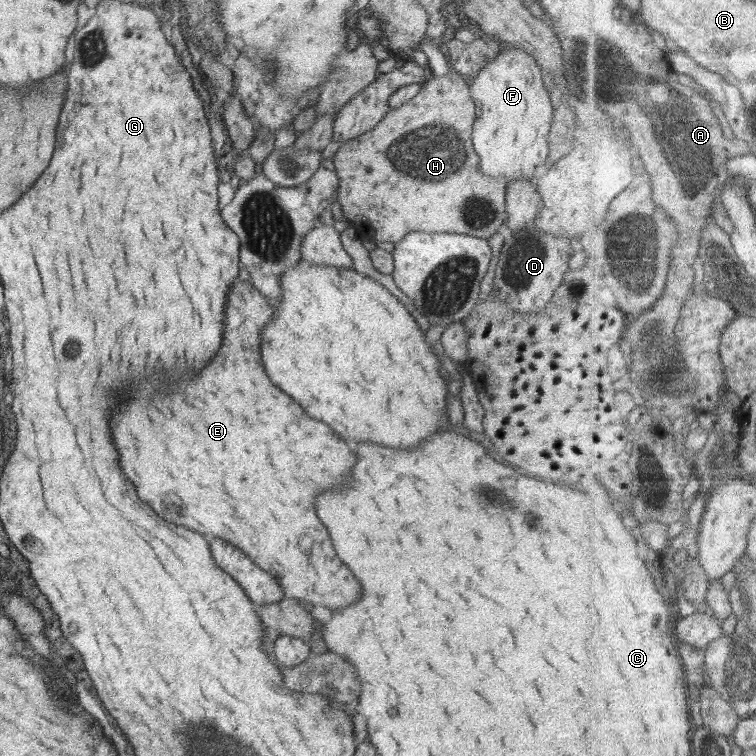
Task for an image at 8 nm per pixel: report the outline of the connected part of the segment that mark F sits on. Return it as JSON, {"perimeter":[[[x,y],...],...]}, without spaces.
{"perimeter":[[[506,44],[485,62],[469,85],[476,115],[471,141],[479,157],[480,170],[485,175],[504,174],[510,180],[518,176],[534,178],[536,168],[546,162],[546,136],[552,124],[552,92],[544,87],[543,73],[526,49]]]}

